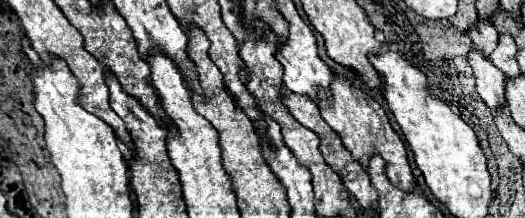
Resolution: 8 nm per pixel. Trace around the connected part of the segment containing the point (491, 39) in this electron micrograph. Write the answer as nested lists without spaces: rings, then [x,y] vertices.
[[[478,20],[474,28],[468,30],[470,38],[474,42],[476,50],[482,50],[484,56],[488,56],[498,42],[498,30],[494,28],[494,24],[490,20]]]

